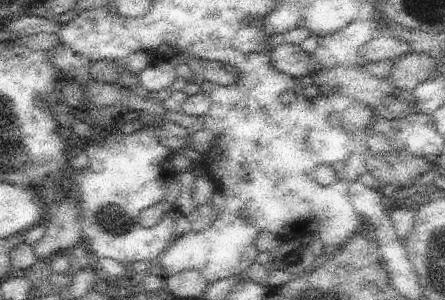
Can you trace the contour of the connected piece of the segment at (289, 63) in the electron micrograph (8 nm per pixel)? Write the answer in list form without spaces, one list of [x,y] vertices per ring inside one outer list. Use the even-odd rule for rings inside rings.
[[[284,42],[272,50],[271,62],[274,62],[276,70],[302,80],[326,68],[319,61],[313,61],[314,58],[314,55],[304,52],[300,45]]]

